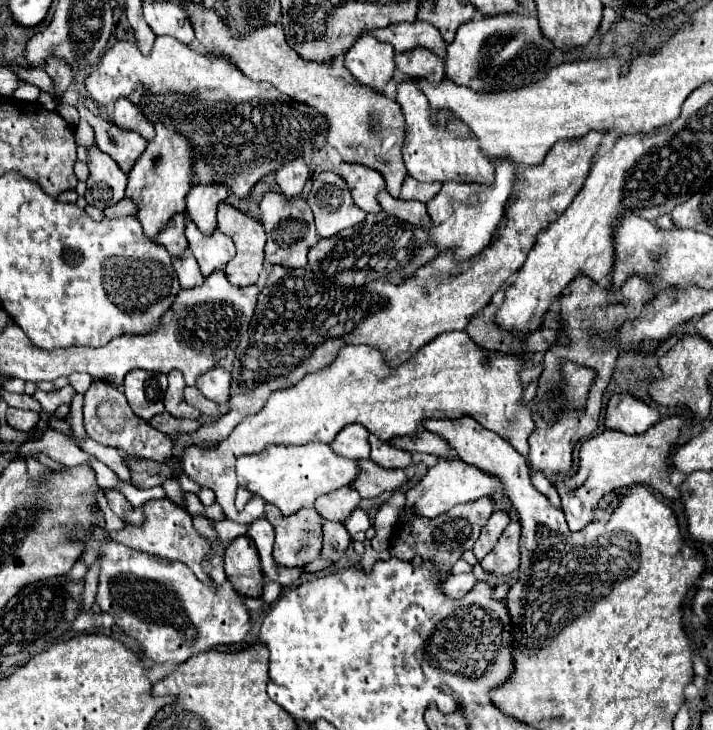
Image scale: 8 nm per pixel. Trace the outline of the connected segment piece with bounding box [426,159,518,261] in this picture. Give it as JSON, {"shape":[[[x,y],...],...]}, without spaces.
{"shape":[[[496,161],[496,181],[492,185],[476,185],[476,183],[458,183],[458,181],[448,181],[442,185],[440,193],[426,203],[428,215],[430,215],[430,239],[440,249],[440,253],[452,251],[456,257],[466,261],[468,257],[474,257],[480,253],[492,239],[492,233],[498,229],[502,215],[504,215],[504,205],[512,193],[514,181],[516,181],[516,165],[510,161]]]}

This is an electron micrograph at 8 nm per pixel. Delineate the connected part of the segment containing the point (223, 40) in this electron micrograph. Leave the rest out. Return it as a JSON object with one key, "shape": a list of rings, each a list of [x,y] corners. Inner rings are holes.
{"shape":[[[192,1],[182,3],[182,7],[196,27],[196,39],[204,47],[208,47],[208,53],[226,53],[252,81],[268,81],[280,93],[318,109],[322,115],[326,115],[330,125],[328,143],[342,155],[342,159],[376,169],[382,177],[386,175],[386,191],[392,197],[400,195],[400,187],[406,177],[406,167],[400,155],[404,143],[404,117],[396,101],[388,99],[384,93],[368,89],[354,79],[334,77],[330,73],[330,63],[304,61],[296,51],[288,47],[280,25],[268,25],[240,39],[234,39],[230,27],[214,9],[206,9],[204,5],[196,5]],[[374,117],[380,121],[380,133],[370,125],[370,119]]]}

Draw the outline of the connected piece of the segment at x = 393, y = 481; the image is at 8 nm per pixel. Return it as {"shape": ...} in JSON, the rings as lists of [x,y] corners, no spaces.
{"shape":[[[370,459],[360,461],[358,469],[360,471],[352,481],[352,489],[356,489],[362,499],[372,499],[386,491],[394,491],[408,481],[402,469],[384,469]]]}

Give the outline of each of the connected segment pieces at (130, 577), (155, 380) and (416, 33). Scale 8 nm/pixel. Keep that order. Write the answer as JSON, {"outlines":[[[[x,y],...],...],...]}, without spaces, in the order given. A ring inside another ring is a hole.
{"outlines":[[[[90,533],[80,561],[86,565],[100,561],[96,603],[116,619],[126,635],[140,643],[154,665],[180,665],[208,649],[242,643],[250,631],[250,613],[228,581],[216,587],[206,585],[184,563],[128,549],[96,533]]],[[[132,369],[124,377],[124,395],[132,411],[144,421],[164,411],[162,399],[166,393],[168,379],[164,373]]],[[[428,21],[390,25],[384,29],[374,29],[370,33],[380,41],[392,43],[396,53],[424,47],[424,49],[432,49],[432,53],[436,53],[440,59],[446,57],[446,53],[444,53],[446,43],[440,37],[440,31],[434,25],[428,25]]]]}

